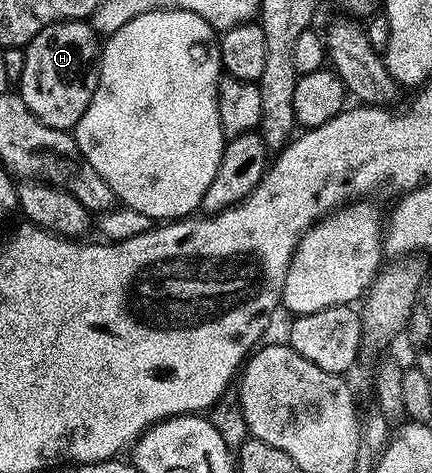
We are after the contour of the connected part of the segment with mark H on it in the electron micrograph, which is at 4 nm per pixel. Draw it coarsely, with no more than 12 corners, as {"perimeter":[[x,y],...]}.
{"perimeter":[[86,20],[55,21],[25,47],[19,97],[74,130],[97,65]]}

